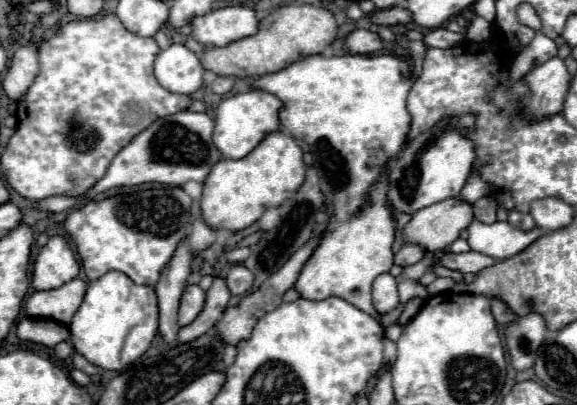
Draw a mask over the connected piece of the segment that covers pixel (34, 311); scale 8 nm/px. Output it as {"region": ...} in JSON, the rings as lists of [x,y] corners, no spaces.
{"region":[[[74,278],[72,282],[60,288],[34,292],[26,300],[26,314],[32,318],[50,318],[62,324],[70,324],[72,316],[76,314],[86,294],[86,288],[88,288],[86,280]]]}

